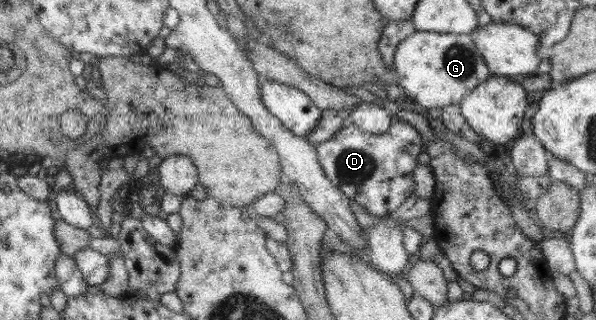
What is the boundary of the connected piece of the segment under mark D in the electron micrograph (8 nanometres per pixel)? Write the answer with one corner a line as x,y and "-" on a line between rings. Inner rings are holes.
405,116
402,119
393,119
387,133
381,134
362,132
355,124
348,122
329,141
317,145
316,152
325,175
337,189
342,190
359,206
362,205
371,215
386,217
388,213
397,211
414,194
413,170
417,167
417,156
423,150
423,142
422,135
413,126
412,118

